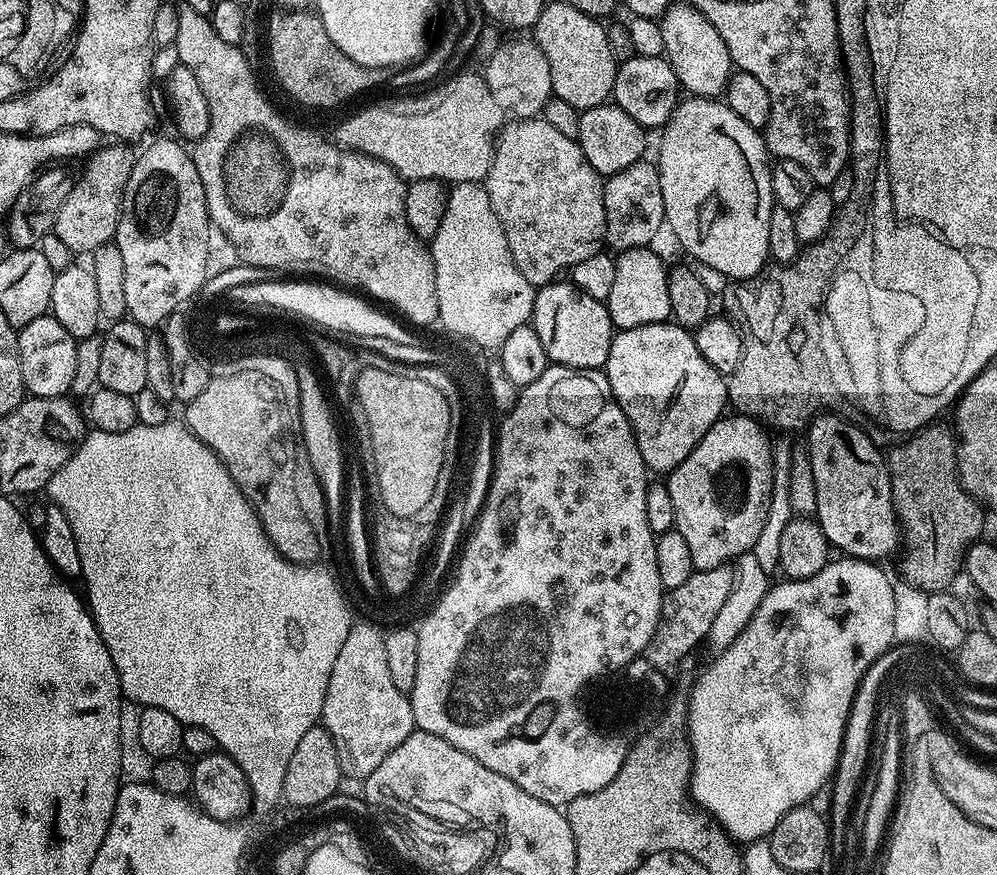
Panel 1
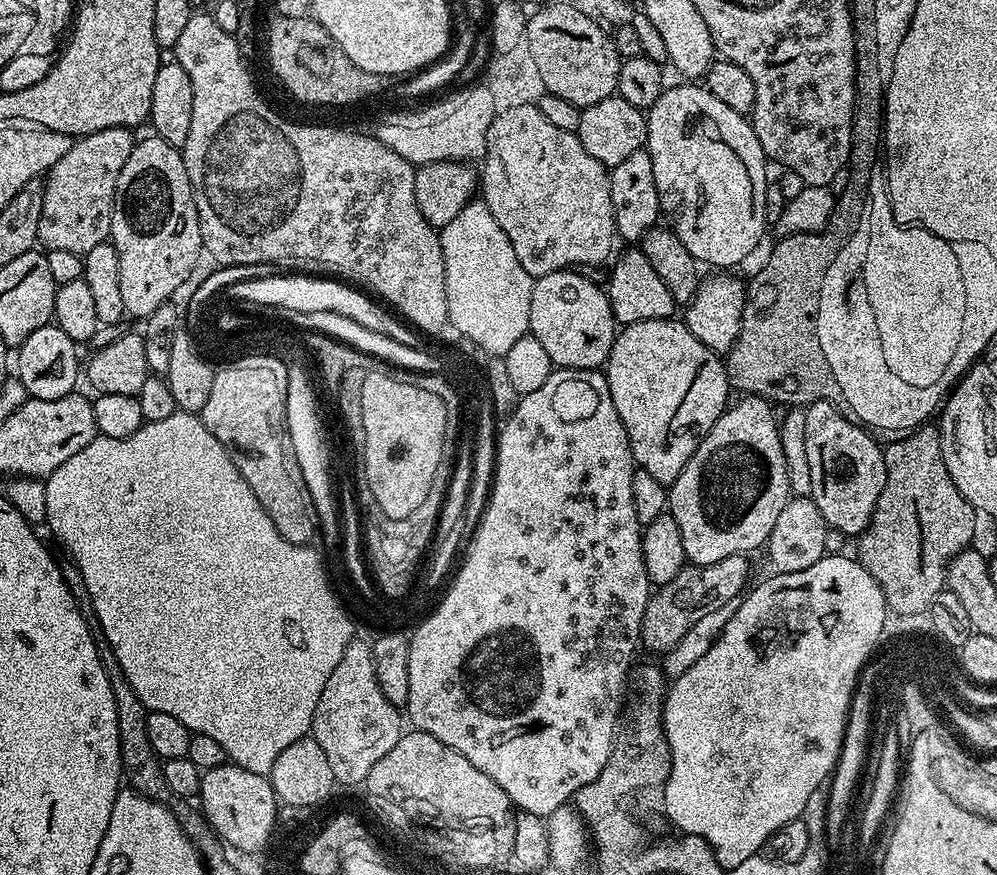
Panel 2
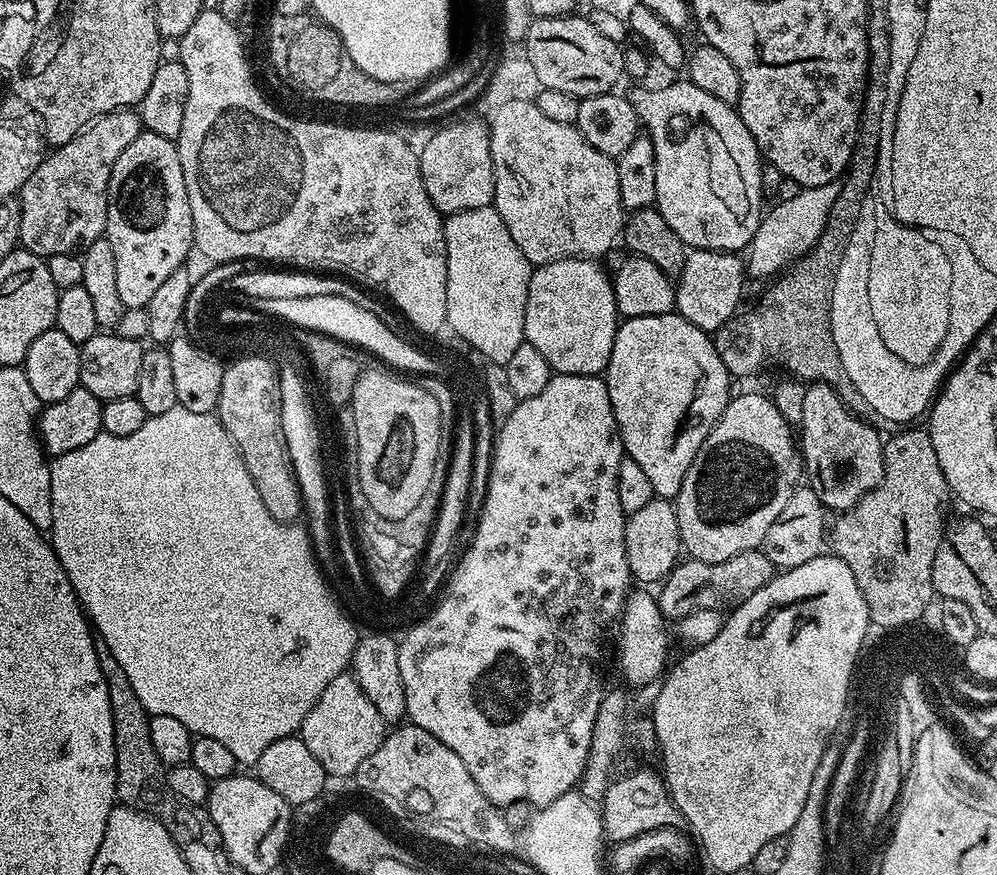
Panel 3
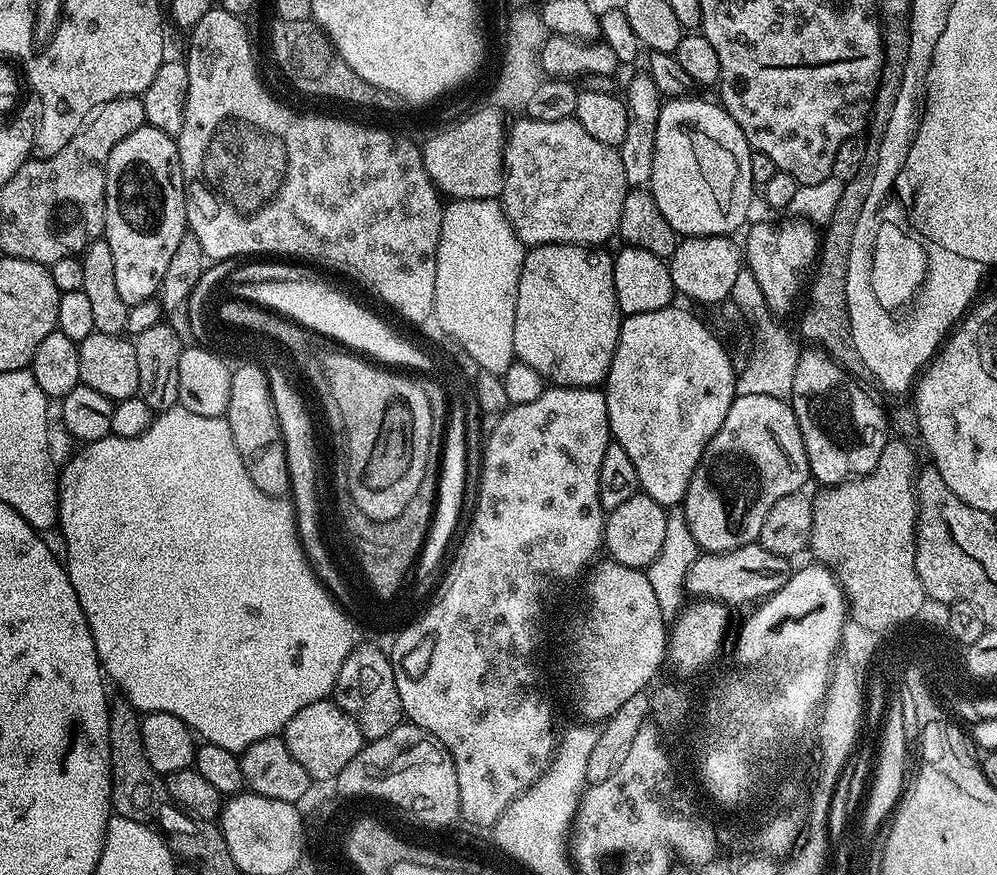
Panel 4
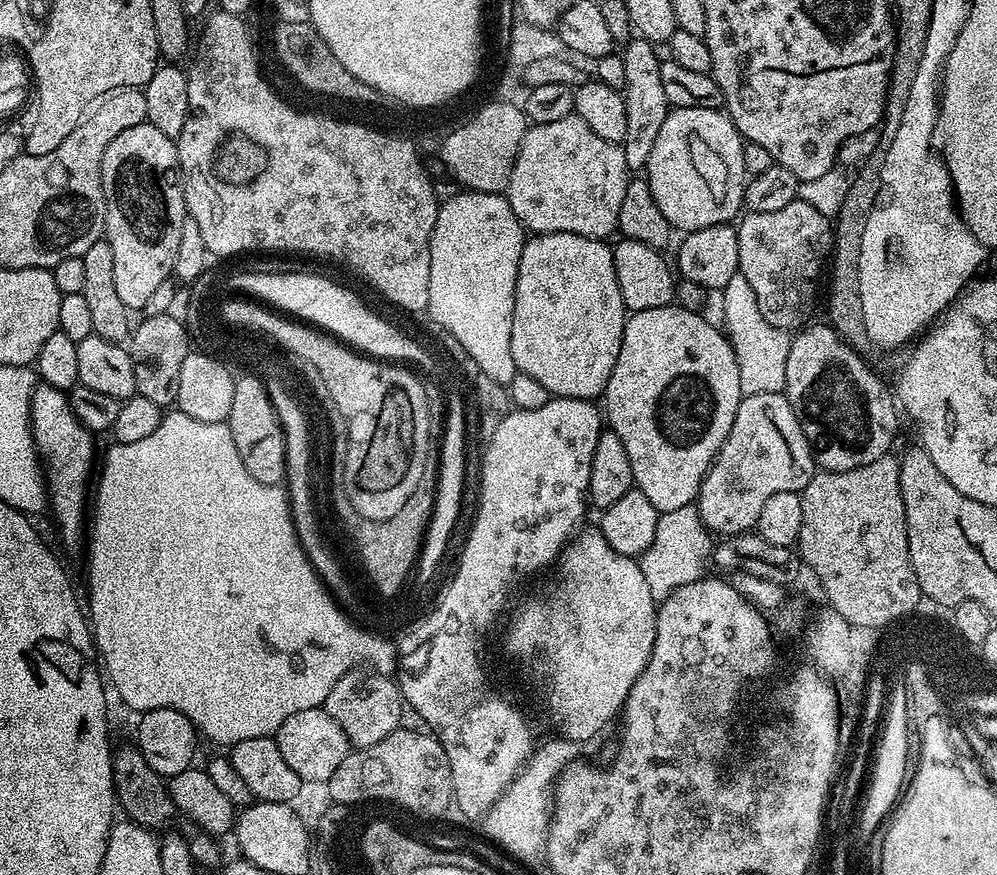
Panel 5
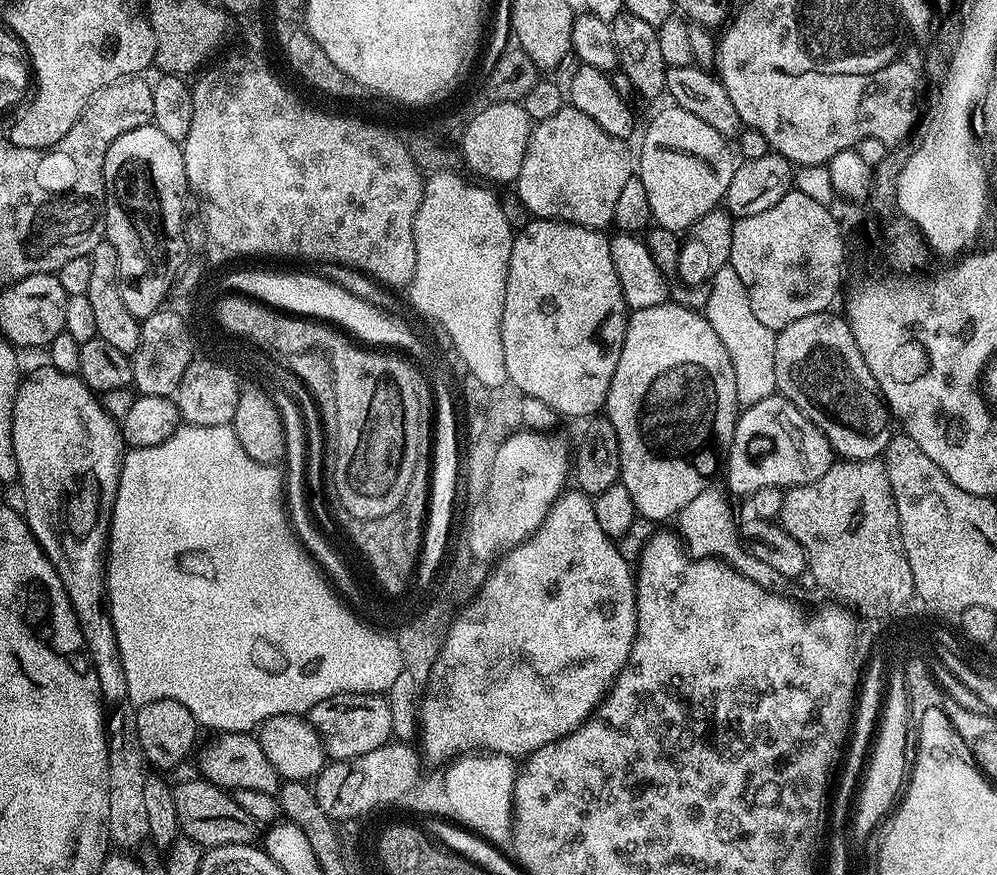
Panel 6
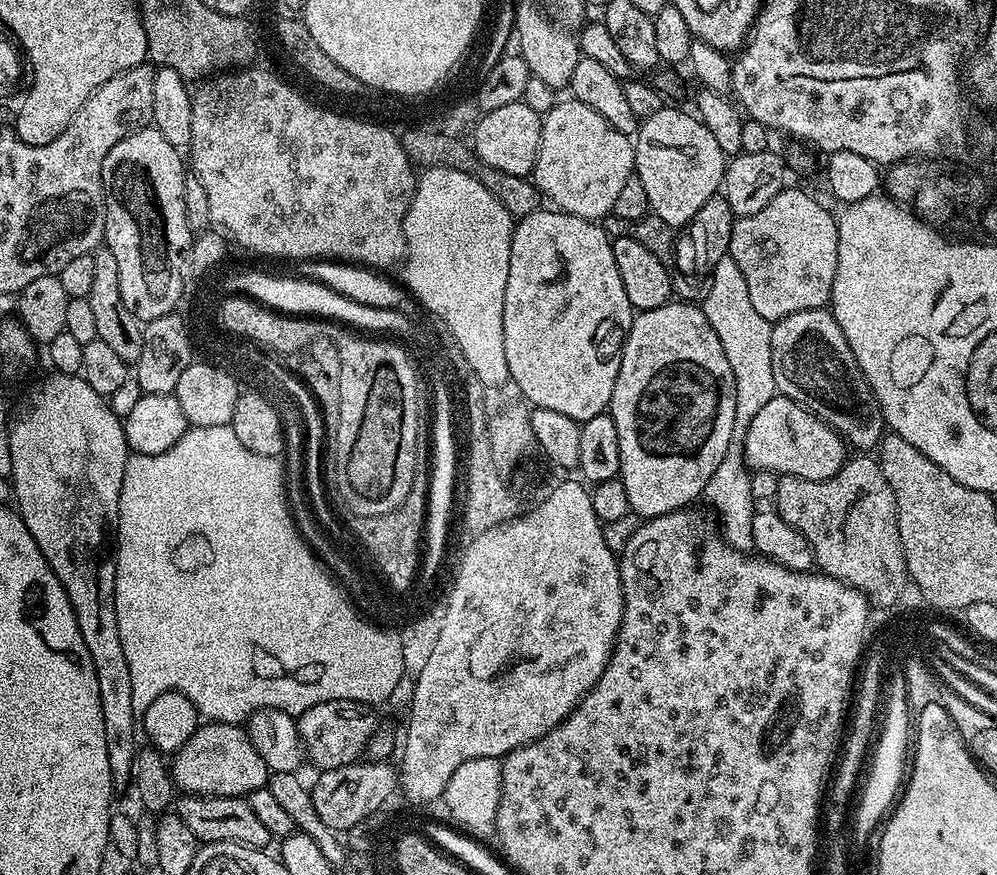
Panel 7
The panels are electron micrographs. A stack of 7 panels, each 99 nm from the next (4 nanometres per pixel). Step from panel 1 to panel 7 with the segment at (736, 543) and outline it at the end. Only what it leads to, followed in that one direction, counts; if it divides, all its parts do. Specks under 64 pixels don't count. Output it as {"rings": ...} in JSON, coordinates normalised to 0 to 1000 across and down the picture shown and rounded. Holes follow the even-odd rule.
{"rings":[[[778,451],[760,473],[748,491],[746,528],[759,539],[776,539],[782,544],[799,544],[809,549],[827,549],[849,528],[849,504],[815,471],[809,471],[803,462],[792,455]]]}

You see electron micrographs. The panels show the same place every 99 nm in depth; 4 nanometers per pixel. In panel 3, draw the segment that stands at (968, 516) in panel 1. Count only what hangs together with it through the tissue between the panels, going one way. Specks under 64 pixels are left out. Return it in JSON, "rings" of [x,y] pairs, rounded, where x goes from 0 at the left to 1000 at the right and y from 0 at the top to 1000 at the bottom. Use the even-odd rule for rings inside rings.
{"rings":[[[911,487],[900,498],[887,503],[887,547],[877,560],[866,567],[856,581],[838,591],[839,600],[832,603],[832,626],[838,635],[857,656],[857,665],[862,665],[868,682],[875,690],[875,701],[882,702],[888,713],[902,713],[909,707],[918,714],[920,707],[937,686],[935,653],[937,638],[943,634],[949,617],[949,593],[947,579],[953,573],[951,552],[941,533],[941,519],[937,519],[937,505],[926,488]]]}

